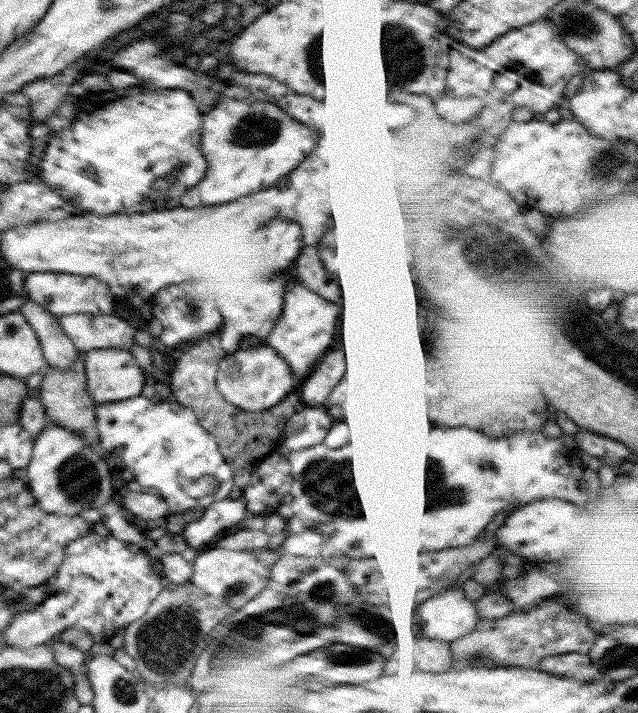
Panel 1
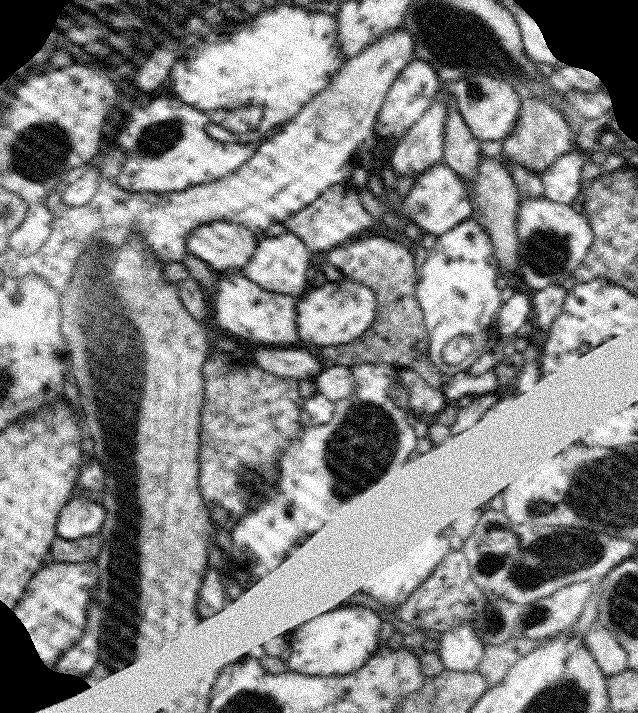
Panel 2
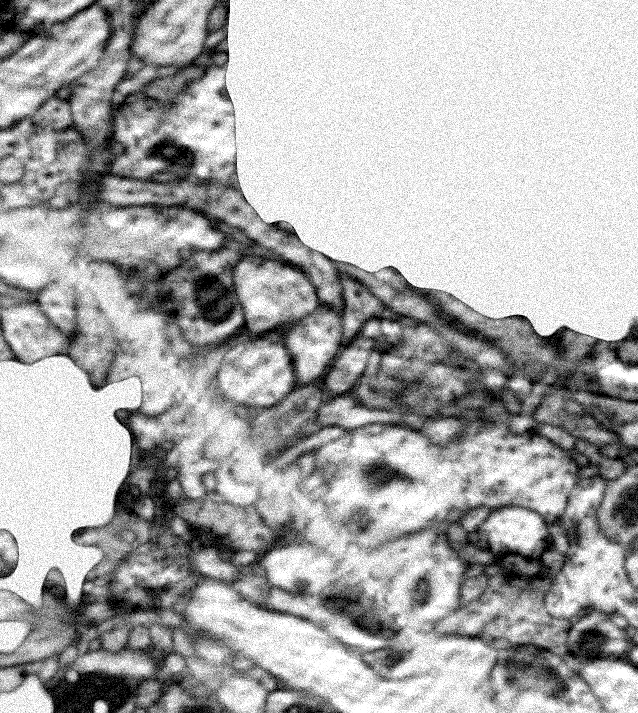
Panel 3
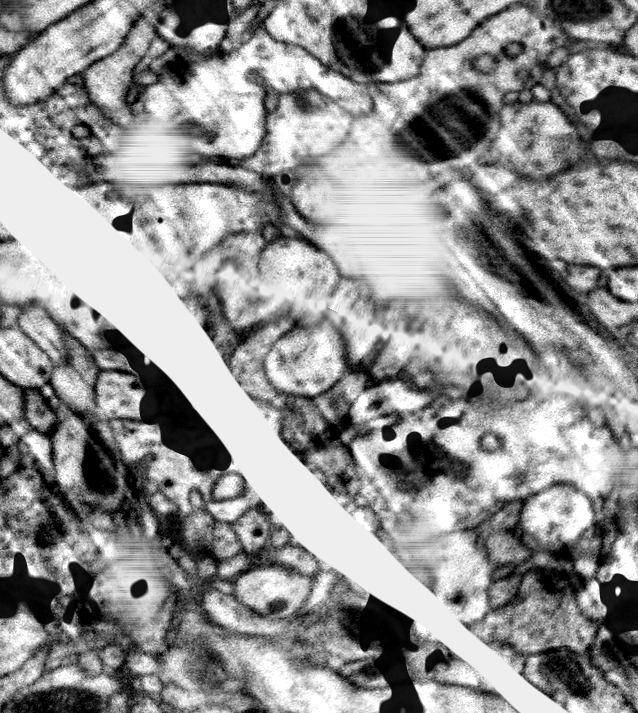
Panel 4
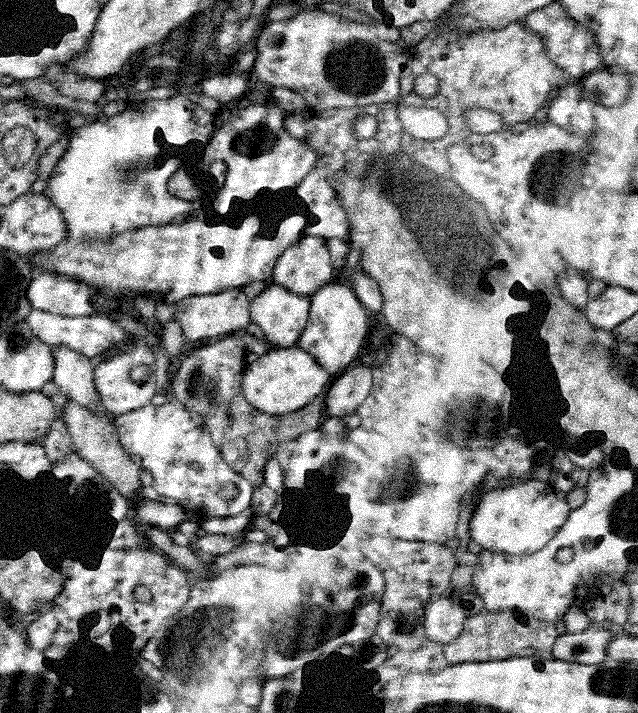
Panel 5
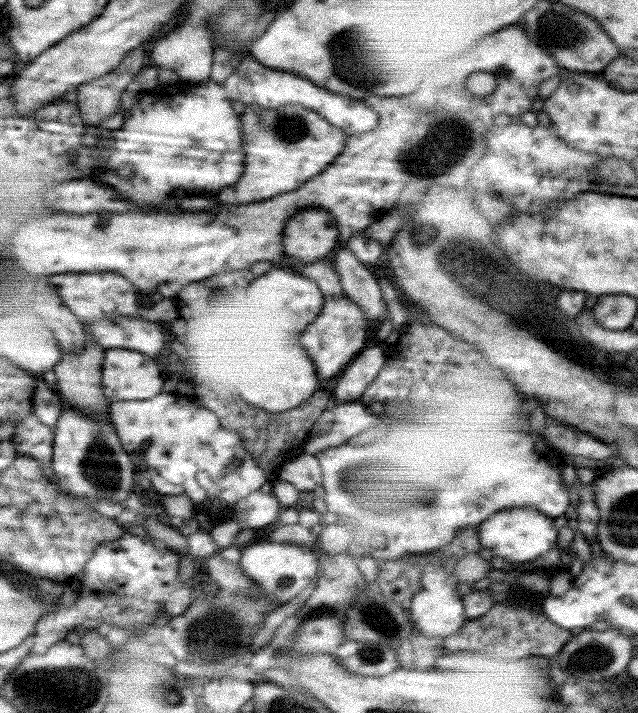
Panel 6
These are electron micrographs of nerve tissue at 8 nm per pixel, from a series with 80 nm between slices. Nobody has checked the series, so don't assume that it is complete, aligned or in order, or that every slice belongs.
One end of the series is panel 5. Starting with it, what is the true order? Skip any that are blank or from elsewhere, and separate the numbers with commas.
5, 2, 1, 6, 4, 3

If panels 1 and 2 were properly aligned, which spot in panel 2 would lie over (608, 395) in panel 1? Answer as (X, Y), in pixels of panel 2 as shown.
(158, 556)

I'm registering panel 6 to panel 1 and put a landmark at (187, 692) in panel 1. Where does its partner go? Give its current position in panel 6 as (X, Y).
(240, 688)

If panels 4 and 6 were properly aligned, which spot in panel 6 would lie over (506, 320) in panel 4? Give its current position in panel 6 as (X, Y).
(492, 350)

